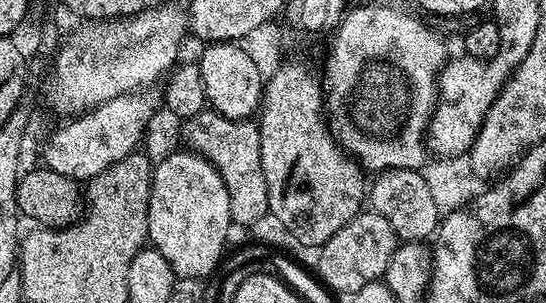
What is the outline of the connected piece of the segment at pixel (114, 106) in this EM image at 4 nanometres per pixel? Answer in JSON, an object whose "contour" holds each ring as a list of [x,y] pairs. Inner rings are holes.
{"contour":[[[147,93],[121,94],[105,101],[94,110],[73,117],[54,131],[44,146],[43,165],[78,182],[95,178],[120,159],[133,153],[143,141],[146,124],[156,109],[156,103]]]}

